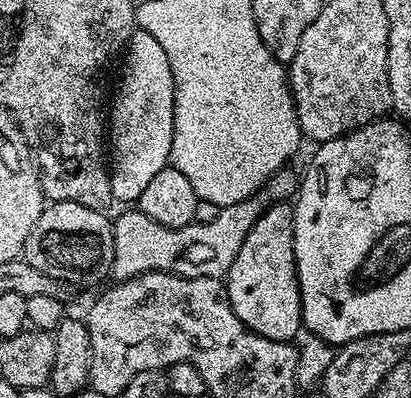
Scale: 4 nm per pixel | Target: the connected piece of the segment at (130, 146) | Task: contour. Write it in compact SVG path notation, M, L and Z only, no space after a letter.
M136 28L131 34L131 38L127 40L127 48L122 54L123 74L119 77L119 86L115 89L115 98L109 101L109 172L111 174L111 196L116 202L131 201L127 203L138 202L141 191L145 191L146 185L157 175L157 171L168 168L171 160L171 148L173 147L173 71L169 67L169 59L162 49L161 43L157 43L157 39L153 39L153 35L149 35L149 31Z

